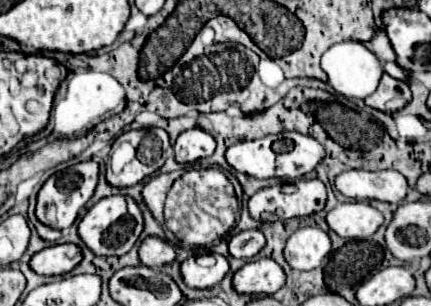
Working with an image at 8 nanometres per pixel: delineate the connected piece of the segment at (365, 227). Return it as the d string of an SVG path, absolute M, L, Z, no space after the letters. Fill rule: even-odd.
M344 202L328 212L326 222L338 236L364 240L378 230L378 226L384 222L384 216L370 204Z

